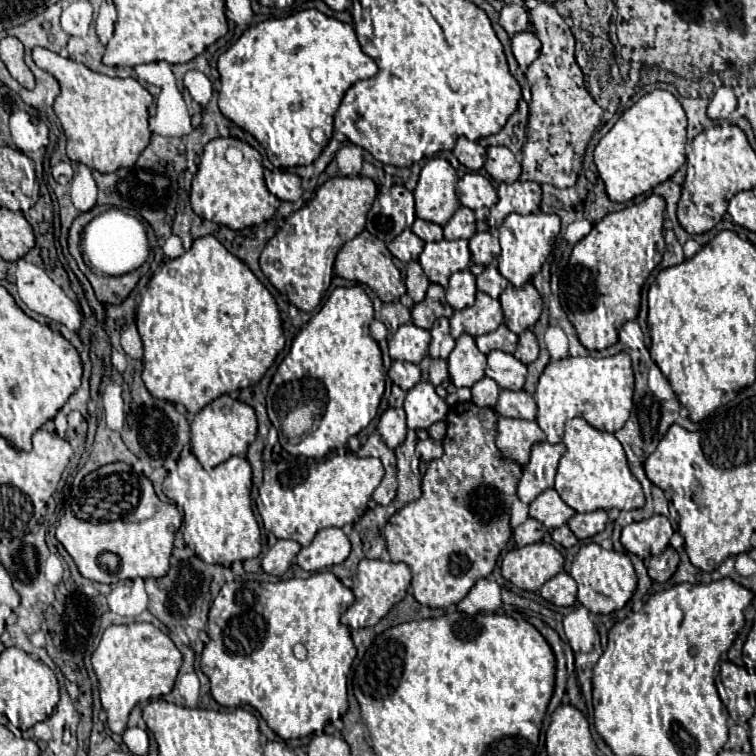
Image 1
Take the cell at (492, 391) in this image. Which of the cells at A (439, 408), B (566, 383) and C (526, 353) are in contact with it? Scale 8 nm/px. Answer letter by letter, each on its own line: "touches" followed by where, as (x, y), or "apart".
A: apart
B: apart
C: apart

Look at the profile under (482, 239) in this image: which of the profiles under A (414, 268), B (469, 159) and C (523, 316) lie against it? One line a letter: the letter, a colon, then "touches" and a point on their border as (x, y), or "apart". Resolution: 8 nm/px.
A: apart
B: apart
C: apart

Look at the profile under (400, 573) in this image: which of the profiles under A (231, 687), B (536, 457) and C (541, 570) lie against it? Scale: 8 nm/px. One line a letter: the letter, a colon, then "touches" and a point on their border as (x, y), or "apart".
A: touches (348, 607)
B: apart
C: apart

